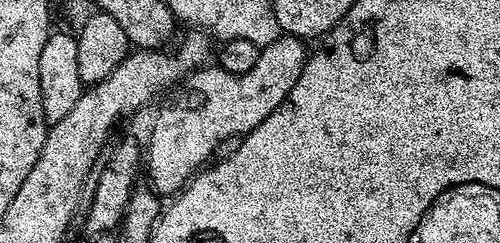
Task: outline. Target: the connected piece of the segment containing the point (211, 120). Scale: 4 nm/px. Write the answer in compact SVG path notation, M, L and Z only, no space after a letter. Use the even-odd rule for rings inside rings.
M283 34L259 49L259 57L253 70L248 70L245 74L238 76L229 74L218 66L204 66L174 85L170 93L172 96L164 102L155 116L151 141L145 144L145 176L151 179L150 187L163 198L178 193L190 181L193 173L202 169L214 157L215 147L221 142L221 138L229 138L230 135L244 137L261 126L261 122L265 122L265 118L269 118L269 114L273 114L277 106L285 102L289 90L293 90L297 78L301 78L301 70L309 55L308 49L303 49L303 44L300 37Z

